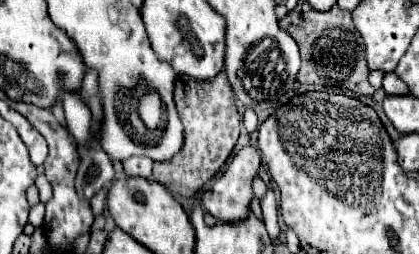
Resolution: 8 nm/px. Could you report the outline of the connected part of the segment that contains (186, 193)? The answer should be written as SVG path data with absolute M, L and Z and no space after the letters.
M223 71L209 81L197 81L185 75L177 77L175 103L185 127L185 145L173 159L153 165L153 181L165 187L179 187L179 195L191 199L231 155L239 137L241 115L231 83Z

